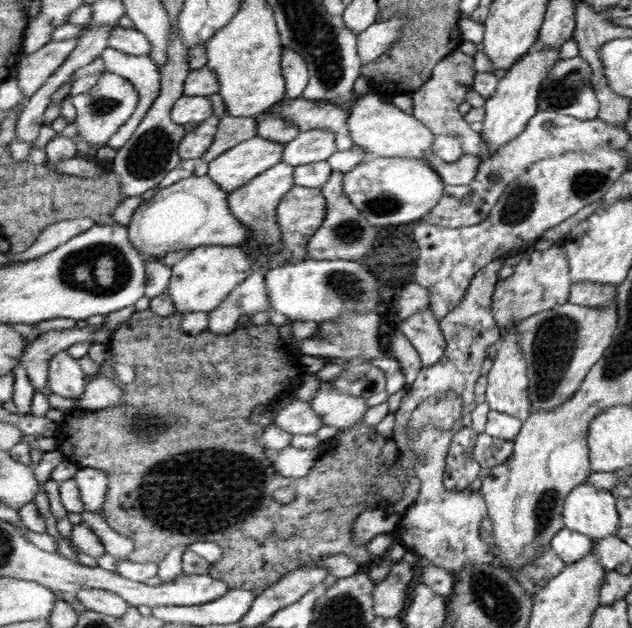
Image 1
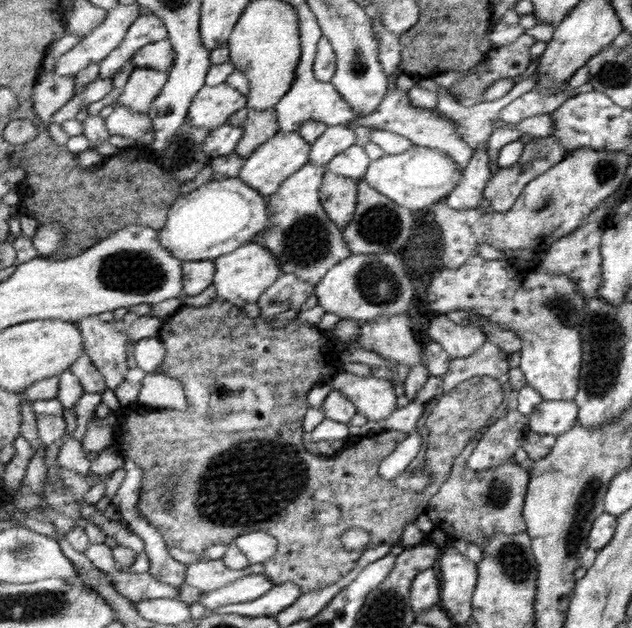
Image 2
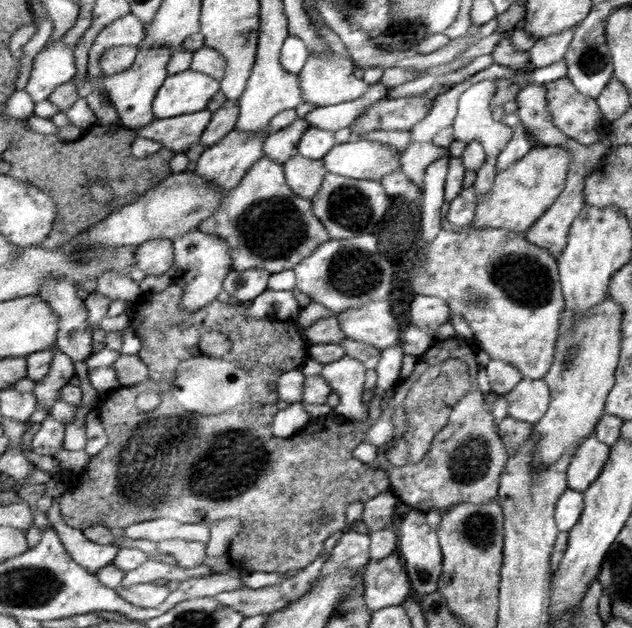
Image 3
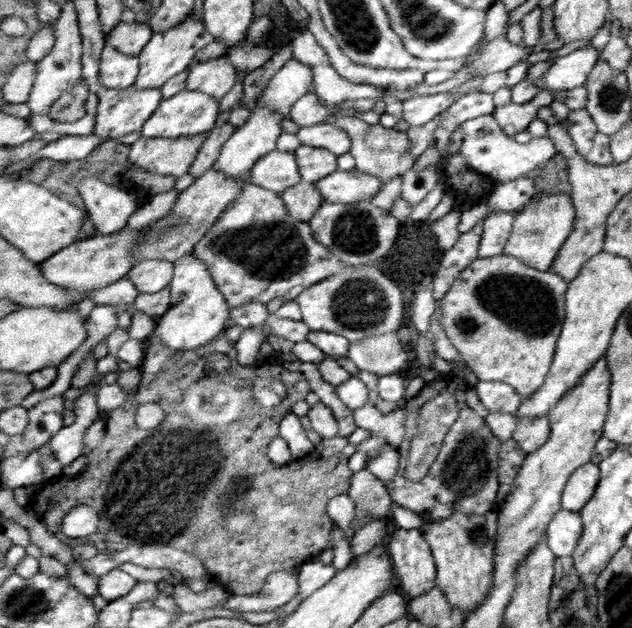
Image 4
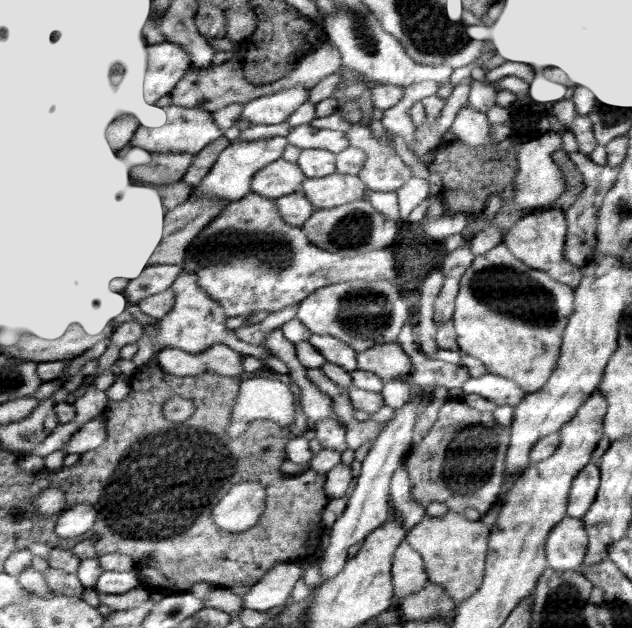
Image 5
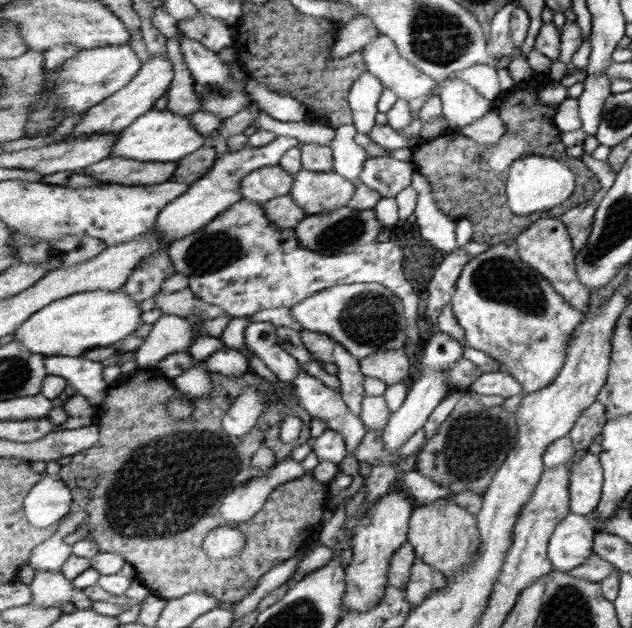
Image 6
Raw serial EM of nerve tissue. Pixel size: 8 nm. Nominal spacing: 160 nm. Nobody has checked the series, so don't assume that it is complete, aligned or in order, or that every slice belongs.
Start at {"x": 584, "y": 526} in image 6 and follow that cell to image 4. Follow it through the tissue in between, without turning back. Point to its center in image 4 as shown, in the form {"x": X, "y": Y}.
{"x": 564, "y": 534}

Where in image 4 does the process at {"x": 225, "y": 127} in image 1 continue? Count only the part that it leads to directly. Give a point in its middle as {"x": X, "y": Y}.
{"x": 213, "y": 149}

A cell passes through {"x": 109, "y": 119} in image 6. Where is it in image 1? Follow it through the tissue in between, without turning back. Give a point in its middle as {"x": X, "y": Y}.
{"x": 211, "y": 6}

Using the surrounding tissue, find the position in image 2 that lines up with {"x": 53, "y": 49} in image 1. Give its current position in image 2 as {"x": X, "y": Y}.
{"x": 81, "y": 49}

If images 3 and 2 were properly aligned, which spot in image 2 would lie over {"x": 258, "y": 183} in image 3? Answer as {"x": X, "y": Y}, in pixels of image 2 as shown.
{"x": 292, "y": 201}

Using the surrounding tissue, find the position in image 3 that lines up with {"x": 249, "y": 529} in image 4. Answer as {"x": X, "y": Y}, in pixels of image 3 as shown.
{"x": 253, "y": 503}

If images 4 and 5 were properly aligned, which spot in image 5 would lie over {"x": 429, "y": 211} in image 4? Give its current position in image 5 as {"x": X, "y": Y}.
{"x": 425, "y": 211}

